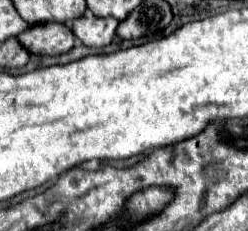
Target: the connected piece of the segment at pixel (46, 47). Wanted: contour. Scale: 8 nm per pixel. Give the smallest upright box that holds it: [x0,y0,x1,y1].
[17,23,75,55]

